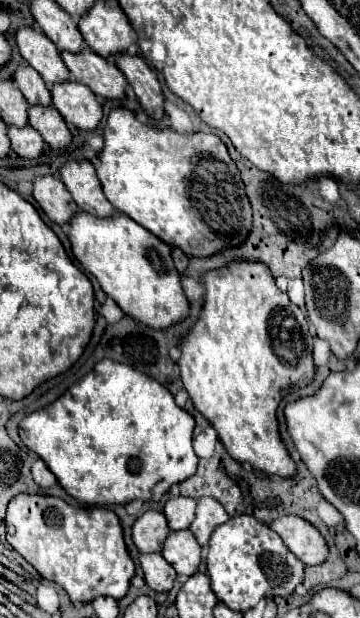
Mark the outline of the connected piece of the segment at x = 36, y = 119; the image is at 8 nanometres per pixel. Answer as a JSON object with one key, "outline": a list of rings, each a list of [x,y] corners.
{"outline":[[[35,104],[29,108],[29,124],[39,130],[51,148],[65,148],[71,142],[71,132],[63,116],[53,106]]]}

